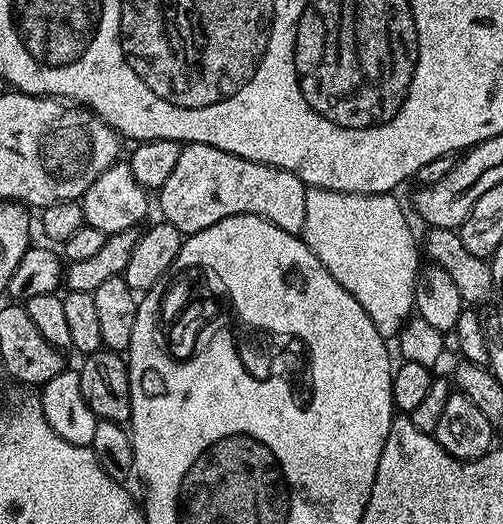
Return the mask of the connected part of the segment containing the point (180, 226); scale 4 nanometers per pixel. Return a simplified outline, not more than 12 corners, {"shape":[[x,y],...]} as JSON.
{"shape":[[203,143],[159,191],[182,235],[235,215],[300,235],[307,186]]}

